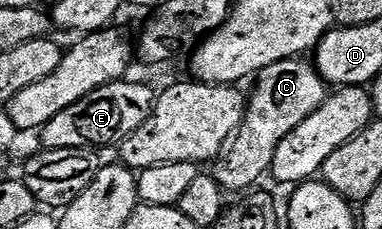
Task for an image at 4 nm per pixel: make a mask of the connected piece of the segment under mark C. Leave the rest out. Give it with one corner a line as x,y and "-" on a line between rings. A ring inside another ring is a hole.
306,59
272,63
272,67
264,67
264,71
257,74
254,83
254,90
249,90
246,112
238,123
238,130
228,138
212,162
212,176
227,194
253,190
257,186
254,184
269,174
276,147
280,147
283,139
296,131
296,127
300,127
312,111
324,104
328,96
327,81

